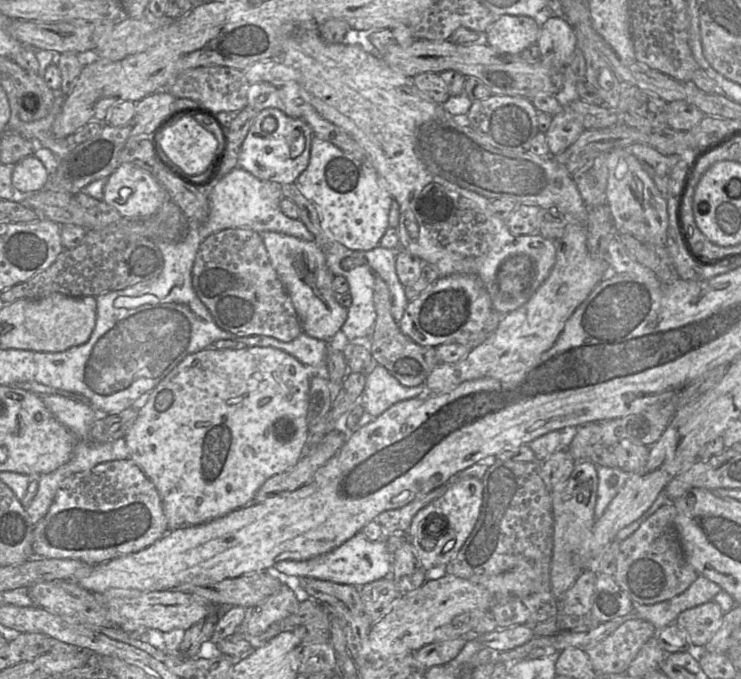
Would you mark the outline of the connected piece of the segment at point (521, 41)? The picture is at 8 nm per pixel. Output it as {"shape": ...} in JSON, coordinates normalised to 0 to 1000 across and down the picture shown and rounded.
{"shape":[[[677,22],[671,25],[665,35],[652,50],[652,59],[659,66],[679,80],[702,81],[718,65],[725,63],[729,38],[725,28],[707,22]]]}

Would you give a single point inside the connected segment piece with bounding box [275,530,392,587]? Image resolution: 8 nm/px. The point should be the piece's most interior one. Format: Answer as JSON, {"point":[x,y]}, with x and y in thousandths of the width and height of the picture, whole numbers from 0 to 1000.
{"point":[483,826]}

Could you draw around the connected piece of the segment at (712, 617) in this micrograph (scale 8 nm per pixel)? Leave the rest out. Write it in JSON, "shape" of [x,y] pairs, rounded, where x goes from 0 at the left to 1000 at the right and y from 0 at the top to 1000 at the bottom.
{"shape":[[[961,884],[920,901],[912,918],[927,934],[934,954],[950,954],[972,925],[977,904]]]}

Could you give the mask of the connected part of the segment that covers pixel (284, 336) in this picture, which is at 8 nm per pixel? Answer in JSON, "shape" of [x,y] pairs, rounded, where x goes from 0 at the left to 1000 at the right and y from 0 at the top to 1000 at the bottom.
{"shape":[[[309,336],[279,349],[266,370],[259,420],[300,486],[325,496],[356,493],[381,504],[393,504],[408,490],[405,471],[366,390],[352,343]]]}

